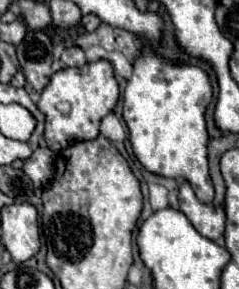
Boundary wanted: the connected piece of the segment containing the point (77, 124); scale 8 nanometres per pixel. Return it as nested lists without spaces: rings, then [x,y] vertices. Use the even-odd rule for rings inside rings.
[[[105,59],[87,63],[81,69],[61,69],[57,71],[47,87],[41,93],[41,99],[37,103],[39,111],[45,113],[45,141],[53,153],[59,153],[67,145],[75,141],[87,141],[95,139],[99,135],[99,123],[109,111],[113,111],[115,103],[119,99],[119,83],[113,73],[113,65]],[[69,103],[71,111],[63,115],[57,105]]]

